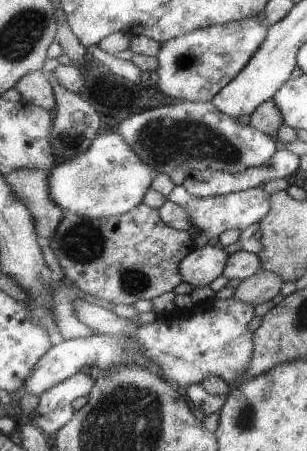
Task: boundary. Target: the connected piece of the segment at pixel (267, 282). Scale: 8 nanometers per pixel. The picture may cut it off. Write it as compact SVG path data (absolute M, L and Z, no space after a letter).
M260 269L252 277L241 282L234 296L238 301L258 306L274 299L284 287L284 283L284 279L278 273Z

